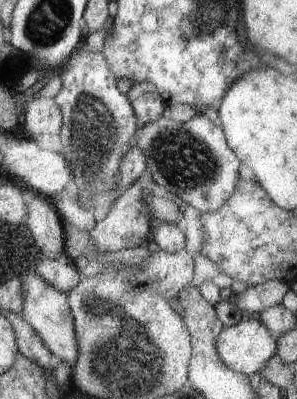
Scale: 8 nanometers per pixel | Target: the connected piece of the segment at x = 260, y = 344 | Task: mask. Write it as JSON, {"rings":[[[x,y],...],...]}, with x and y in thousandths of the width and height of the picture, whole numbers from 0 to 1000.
{"rings":[[[818,797],[791,817],[751,822],[724,867],[751,912],[825,942],[872,937],[933,887],[919,837],[892,822],[892,812],[845,797]]]}

